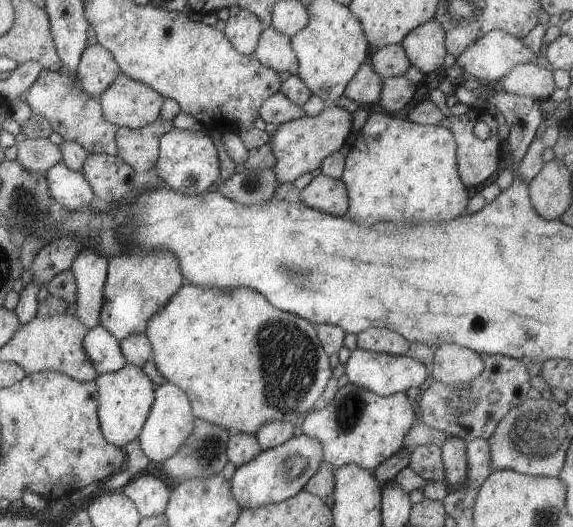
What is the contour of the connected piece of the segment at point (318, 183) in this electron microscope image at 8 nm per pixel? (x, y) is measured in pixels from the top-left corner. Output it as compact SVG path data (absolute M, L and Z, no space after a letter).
M321 173L312 177L309 184L300 189L298 201L311 209L339 217L346 215L348 208L344 183Z

